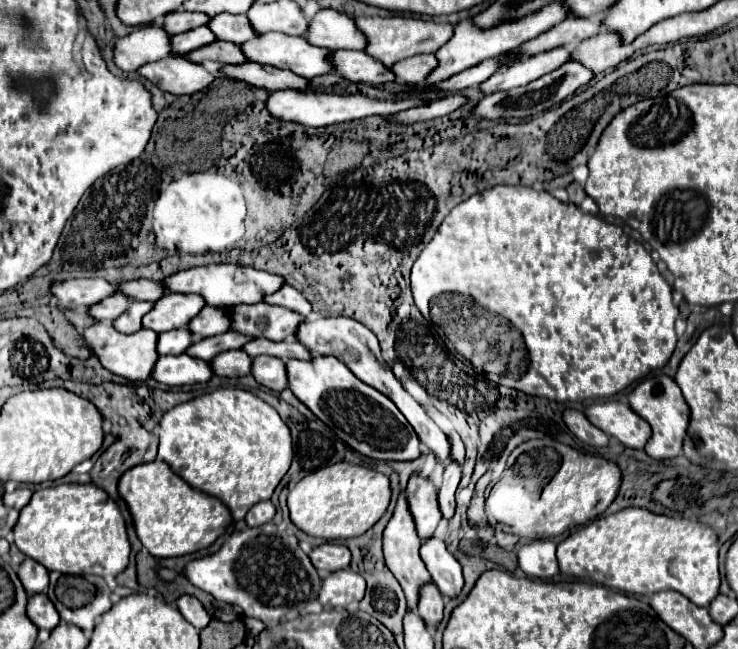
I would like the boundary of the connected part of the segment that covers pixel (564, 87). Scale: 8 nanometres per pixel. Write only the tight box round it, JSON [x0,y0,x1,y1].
[472,63,592,119]

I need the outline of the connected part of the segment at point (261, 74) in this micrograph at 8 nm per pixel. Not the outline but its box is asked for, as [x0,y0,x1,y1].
[218,61,308,91]

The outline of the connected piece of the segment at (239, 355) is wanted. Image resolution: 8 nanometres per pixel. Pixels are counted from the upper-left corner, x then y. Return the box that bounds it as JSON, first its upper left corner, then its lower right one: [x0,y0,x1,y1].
[210,349,252,377]

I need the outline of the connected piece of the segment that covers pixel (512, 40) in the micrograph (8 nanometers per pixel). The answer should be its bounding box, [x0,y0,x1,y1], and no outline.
[424,3,568,85]

